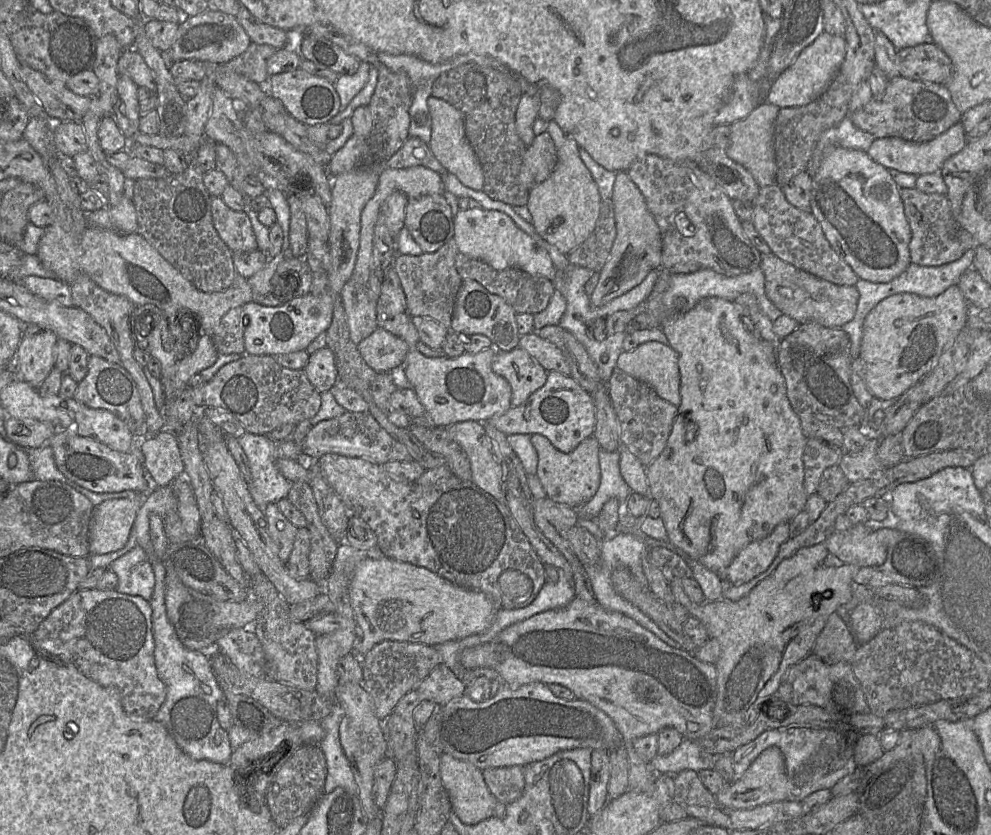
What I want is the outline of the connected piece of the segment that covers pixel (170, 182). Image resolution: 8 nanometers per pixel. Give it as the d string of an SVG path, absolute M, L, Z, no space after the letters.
M196 152L190 155L192 161L181 174L133 182L136 232L198 290L220 292L231 287L237 273L232 251L214 228L210 195L203 184L203 171L195 158Z

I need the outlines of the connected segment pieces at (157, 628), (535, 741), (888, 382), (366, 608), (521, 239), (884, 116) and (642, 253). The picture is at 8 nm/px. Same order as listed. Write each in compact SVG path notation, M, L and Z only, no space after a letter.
M163 563L152 564L155 586L151 599L154 660L159 678L166 687L166 698L155 717L175 740L178 747L195 760L228 764L232 748L227 731L219 724L217 703L224 693L212 670L209 652L187 649L179 640L167 617L165 604L166 568Z
M501 679L501 682L501 687L497 695L485 702L475 702L465 693L452 699L447 704L437 708L436 712L434 713L434 717L436 717L438 720L440 740L444 753L449 754L455 759L468 762L482 771L486 768L508 767L514 765L526 766L532 762L543 760L556 752L575 748L590 748L591 750L605 749L611 751L622 743L621 734L613 720L606 713L596 708L589 702L581 699L575 699L572 701L562 698L560 699L552 694L546 684L542 683L529 683L516 688L510 688L503 679Z
M958 285L950 286L935 297L900 293L880 301L865 317L859 354L863 361L865 384L872 396L881 400L897 400L921 381L966 326L968 316L969 304Z
M372 553L356 567L349 584L349 598L361 633L361 638L356 638L354 649L358 661L377 644L387 640L436 646L478 634L490 626L497 612L495 605L481 592L461 588L426 568L393 560L378 553Z
M483 208L460 209L453 218L453 227L452 238L459 253L483 261L495 270L516 268L533 276L554 280L557 269L547 251L520 230L504 213Z
M897 76L892 79L889 79L888 84L886 86L885 93L881 98L879 99L872 98L867 104L857 109L855 112L853 112L851 115L851 119L852 119L853 124L857 128L872 134L875 138L897 137L897 138L901 138L901 139L912 141L912 142L924 142L924 141L931 140L935 138L936 136L942 134L946 130L948 130L952 125L959 122L960 116L961 116L961 113L959 112L954 102L952 101L951 95L945 85L940 85L940 84L935 84L935 83L924 83L921 81L910 80L901 76Z
M626 172L617 173L612 192L616 236L602 269L590 303L601 307L642 283L647 275L661 268L662 239L660 229L647 208L645 199Z

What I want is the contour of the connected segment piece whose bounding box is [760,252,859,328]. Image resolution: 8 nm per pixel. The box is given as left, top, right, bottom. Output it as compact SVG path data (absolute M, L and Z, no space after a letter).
M773 252L761 254L760 267L767 297L782 314L798 324L814 321L824 327L841 328L854 317L859 299L855 285L837 285L817 278L781 260Z

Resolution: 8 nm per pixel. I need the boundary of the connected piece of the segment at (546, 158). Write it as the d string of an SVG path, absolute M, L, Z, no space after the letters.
M549 133L535 136L532 144L525 149L519 184L530 191L550 176L556 164L557 153Z

